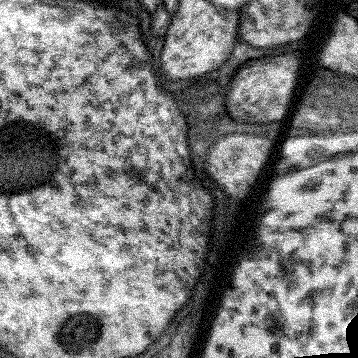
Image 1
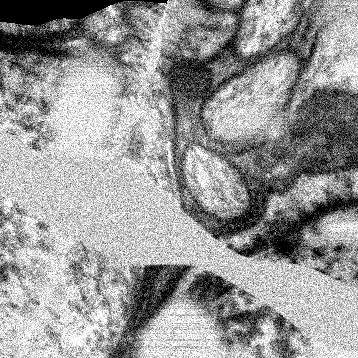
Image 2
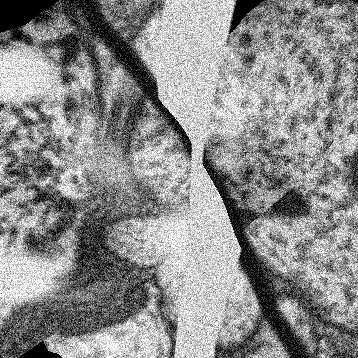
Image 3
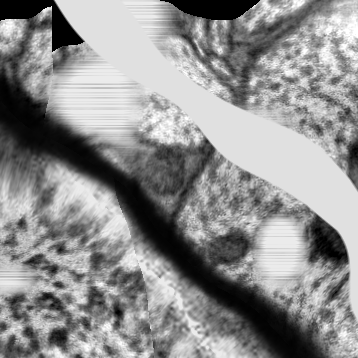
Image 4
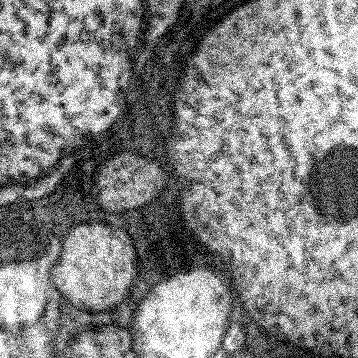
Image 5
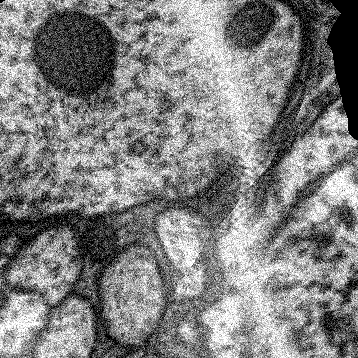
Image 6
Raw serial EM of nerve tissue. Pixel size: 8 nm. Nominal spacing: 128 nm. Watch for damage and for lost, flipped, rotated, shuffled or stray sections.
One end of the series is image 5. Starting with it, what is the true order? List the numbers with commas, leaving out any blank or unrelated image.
5, 3, 4, 1, 6, 2

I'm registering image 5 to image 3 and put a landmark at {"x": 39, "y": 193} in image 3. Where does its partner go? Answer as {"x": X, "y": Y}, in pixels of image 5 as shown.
{"x": 58, "y": 123}

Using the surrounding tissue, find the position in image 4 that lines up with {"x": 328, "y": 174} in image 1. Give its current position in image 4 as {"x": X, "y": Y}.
{"x": 48, "y": 212}

